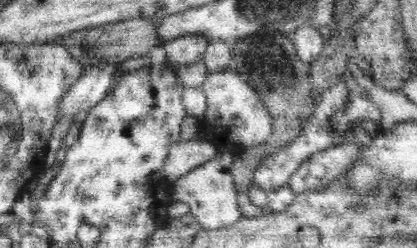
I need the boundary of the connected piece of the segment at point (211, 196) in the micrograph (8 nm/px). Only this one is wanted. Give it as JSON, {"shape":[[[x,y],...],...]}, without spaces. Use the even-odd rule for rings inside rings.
{"shape":[[[218,151],[215,158],[170,183],[172,189],[170,201],[188,204],[190,213],[201,223],[204,230],[222,229],[234,225],[238,219],[243,218],[243,214],[237,204],[238,192],[231,173],[231,165],[231,154]]]}

